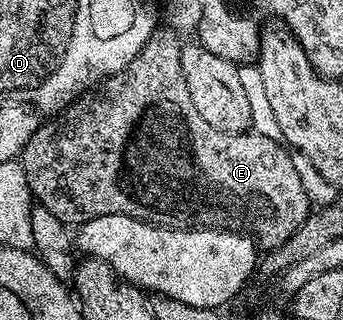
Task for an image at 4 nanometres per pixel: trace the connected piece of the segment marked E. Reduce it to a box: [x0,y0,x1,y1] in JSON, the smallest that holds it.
[18,26,310,249]

